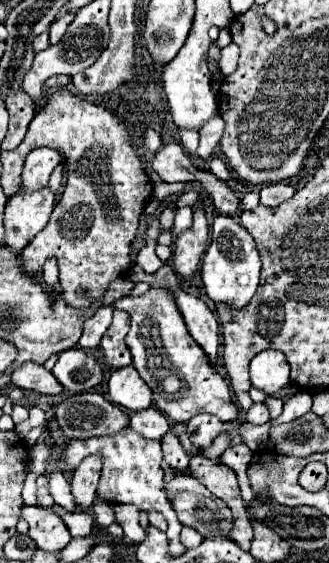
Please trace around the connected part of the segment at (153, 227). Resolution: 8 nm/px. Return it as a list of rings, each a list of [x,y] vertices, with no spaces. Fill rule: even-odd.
[[[154,216],[148,224],[148,240],[146,240],[146,246],[140,250],[140,254],[136,256],[136,264],[140,264],[144,268],[144,272],[152,274],[152,272],[158,272],[164,262],[154,254],[154,248],[156,248],[156,236],[158,236],[158,216]]]

